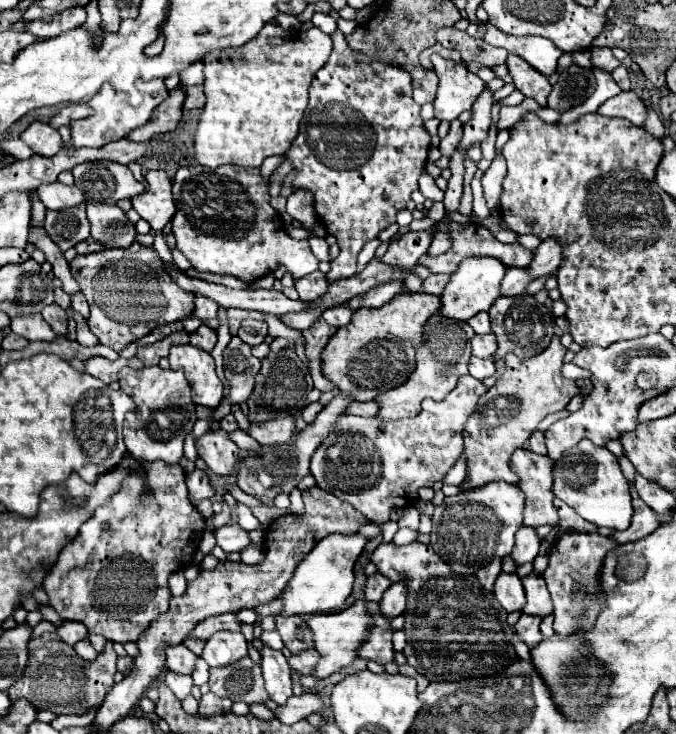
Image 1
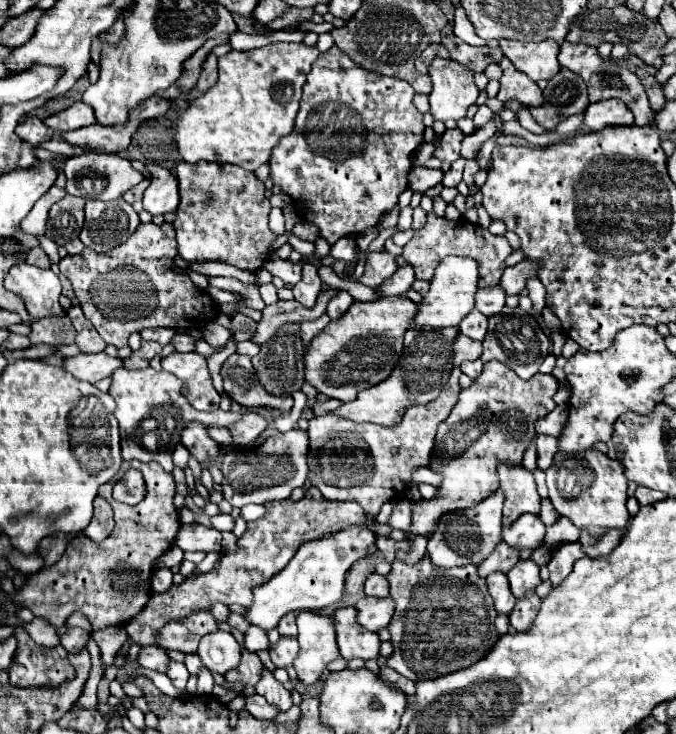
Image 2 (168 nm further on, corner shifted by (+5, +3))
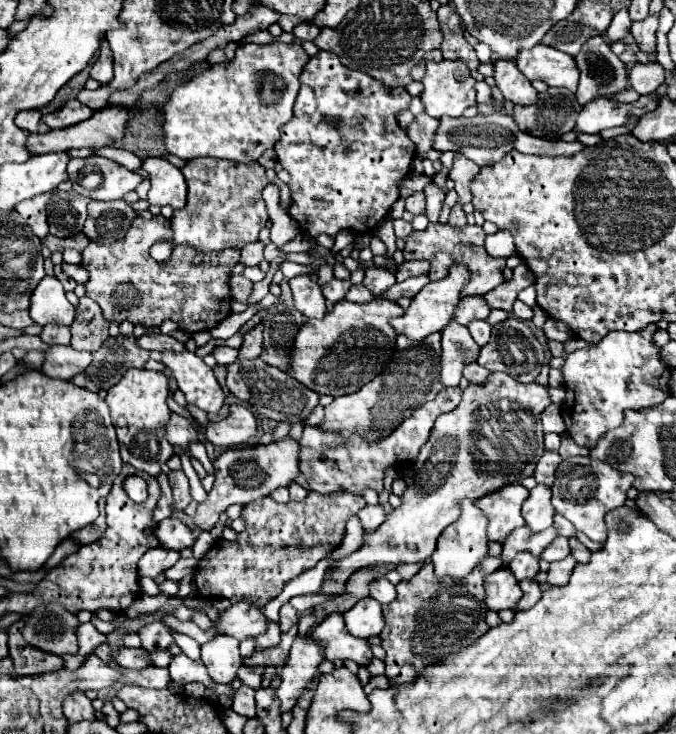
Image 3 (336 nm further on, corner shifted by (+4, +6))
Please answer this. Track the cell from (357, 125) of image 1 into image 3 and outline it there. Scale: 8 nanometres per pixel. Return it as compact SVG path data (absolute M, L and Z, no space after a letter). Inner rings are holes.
M324 50L308 62L306 70L302 70L300 84L294 118L282 126L280 140L274 146L278 162L290 174L288 186L294 200L290 216L300 224L300 228L306 226L306 232L312 238L320 234L336 236L346 228L360 234L370 232L388 216L392 204L400 198L398 184L408 174L416 156L414 142L396 120L398 112L410 108L412 98L402 86L390 88L364 72L354 72L342 66L336 54Z

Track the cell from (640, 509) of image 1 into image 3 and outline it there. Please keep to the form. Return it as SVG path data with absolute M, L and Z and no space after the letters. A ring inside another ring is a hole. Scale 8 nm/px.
M570 538L570 548L572 548L572 556L576 558L576 562L588 562L590 560L590 550L578 538Z

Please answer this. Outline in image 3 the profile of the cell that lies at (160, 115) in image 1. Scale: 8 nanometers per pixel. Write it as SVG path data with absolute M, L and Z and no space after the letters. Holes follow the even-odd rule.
M106 106L104 110L94 112L92 118L88 118L82 124L74 124L74 126L62 128L62 130L50 130L46 134L30 134L26 146L32 154L62 152L62 150L70 150L70 148L104 148L104 146L112 146L112 144L122 142L128 118L130 118L128 108L124 108L124 106Z

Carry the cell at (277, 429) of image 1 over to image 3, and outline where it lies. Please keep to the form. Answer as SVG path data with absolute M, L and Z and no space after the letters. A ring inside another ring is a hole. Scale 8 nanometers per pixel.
M232 404L230 414L220 420L206 426L206 438L210 444L220 446L224 450L228 448L242 448L258 434L258 422L254 414L246 406Z

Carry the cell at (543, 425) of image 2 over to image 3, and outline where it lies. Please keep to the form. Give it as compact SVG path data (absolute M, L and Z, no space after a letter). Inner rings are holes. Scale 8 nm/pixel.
M564 434L561 437L559 454L563 460L566 460L570 456L588 456L590 454L590 448L586 448L586 446L580 447L578 444L574 444L574 440Z

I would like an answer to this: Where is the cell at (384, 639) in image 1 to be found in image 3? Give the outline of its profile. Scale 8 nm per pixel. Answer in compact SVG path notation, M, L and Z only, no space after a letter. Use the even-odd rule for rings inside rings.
M342 614L326 616L318 626L312 628L312 636L316 640L322 640L326 660L340 658L340 660L354 660L358 664L370 664L370 660L374 658L368 640L354 638L346 630Z

